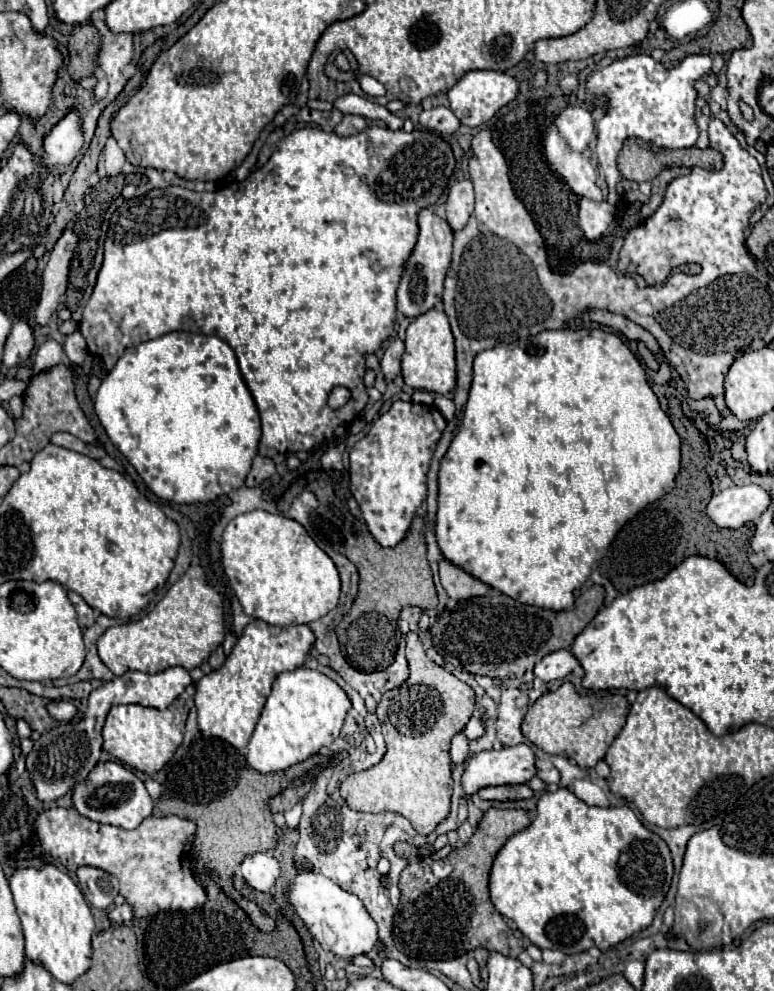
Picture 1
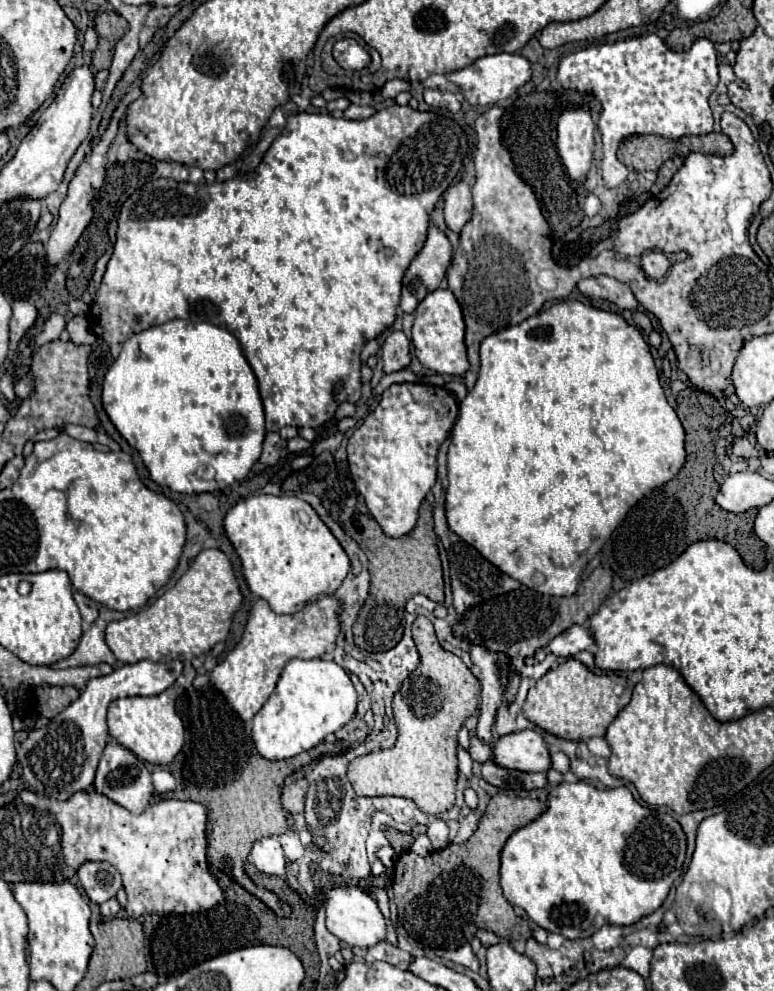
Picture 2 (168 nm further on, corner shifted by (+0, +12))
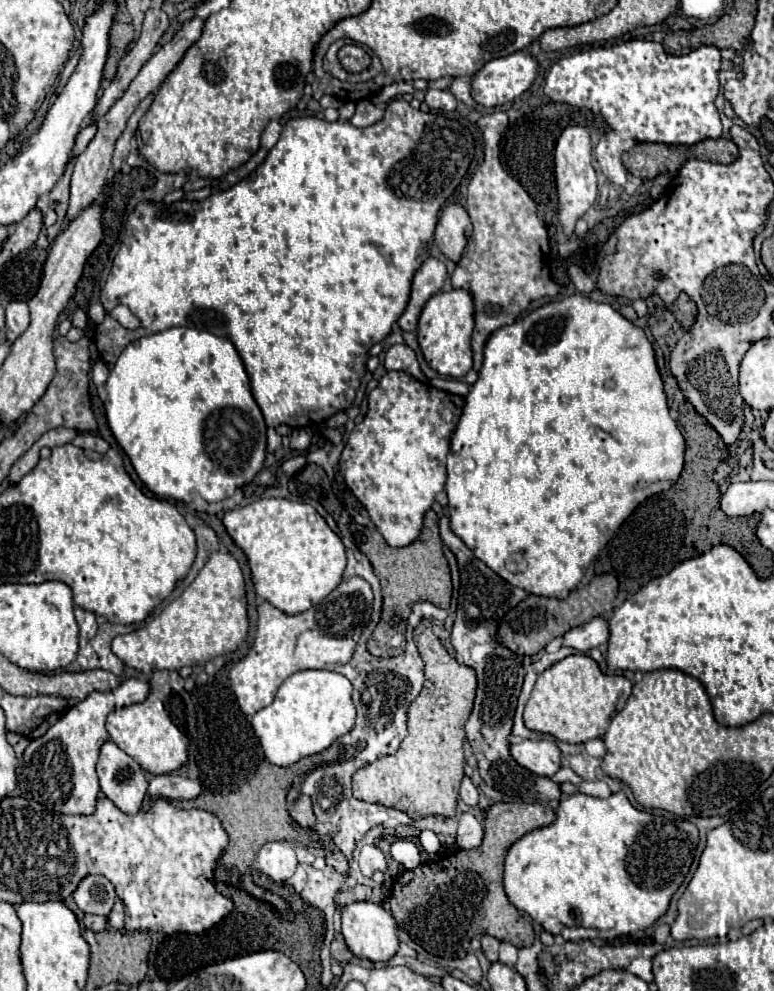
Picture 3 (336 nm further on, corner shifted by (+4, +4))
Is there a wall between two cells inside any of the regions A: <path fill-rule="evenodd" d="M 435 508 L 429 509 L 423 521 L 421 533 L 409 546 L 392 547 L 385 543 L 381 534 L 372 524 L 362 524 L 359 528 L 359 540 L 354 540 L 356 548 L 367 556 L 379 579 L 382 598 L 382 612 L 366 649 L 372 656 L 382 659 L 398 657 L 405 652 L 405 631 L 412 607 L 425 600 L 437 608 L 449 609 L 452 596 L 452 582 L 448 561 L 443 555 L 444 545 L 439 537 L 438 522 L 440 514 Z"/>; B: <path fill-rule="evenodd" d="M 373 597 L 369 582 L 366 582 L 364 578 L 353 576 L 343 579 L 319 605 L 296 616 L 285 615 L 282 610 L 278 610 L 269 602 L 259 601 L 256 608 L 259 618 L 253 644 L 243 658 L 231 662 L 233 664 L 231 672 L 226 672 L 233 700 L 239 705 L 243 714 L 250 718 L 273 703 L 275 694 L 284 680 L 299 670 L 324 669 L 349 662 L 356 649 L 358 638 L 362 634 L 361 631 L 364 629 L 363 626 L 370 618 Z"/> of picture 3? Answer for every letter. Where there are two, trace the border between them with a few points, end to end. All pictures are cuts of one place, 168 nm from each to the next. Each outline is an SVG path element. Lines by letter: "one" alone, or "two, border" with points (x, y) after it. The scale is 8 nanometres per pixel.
A: one
B: one

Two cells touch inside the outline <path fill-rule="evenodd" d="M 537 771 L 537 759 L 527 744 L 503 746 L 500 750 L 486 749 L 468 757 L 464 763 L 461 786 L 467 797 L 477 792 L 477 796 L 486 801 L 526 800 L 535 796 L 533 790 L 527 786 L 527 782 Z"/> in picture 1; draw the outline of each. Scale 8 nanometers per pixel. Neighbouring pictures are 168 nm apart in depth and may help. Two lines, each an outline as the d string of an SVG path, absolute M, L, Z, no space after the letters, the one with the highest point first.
M527 744L503 746L500 750L484 750L468 757L464 763L461 786L465 796L471 797L487 786L526 784L538 771L537 759Z
M526 783L516 785L487 786L487 788L478 790L477 796L479 796L481 800L486 801L516 801L531 798L532 796L535 796L535 793L533 790L529 789L529 786L527 786Z

